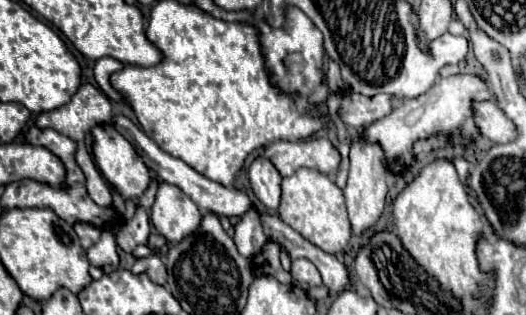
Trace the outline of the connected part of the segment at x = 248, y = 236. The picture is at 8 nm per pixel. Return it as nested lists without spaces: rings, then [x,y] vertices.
[[[257,207],[251,209],[249,213],[245,213],[239,221],[239,225],[235,227],[235,245],[239,249],[239,253],[245,257],[245,259],[253,259],[255,255],[259,255],[259,251],[263,249],[263,245],[267,243],[267,237],[261,229],[261,223],[259,223],[259,213],[257,213]]]

